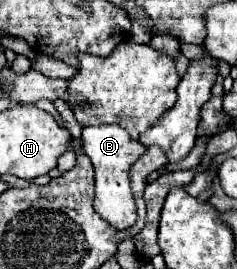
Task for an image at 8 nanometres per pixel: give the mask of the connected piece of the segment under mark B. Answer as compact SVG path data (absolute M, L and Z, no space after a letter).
M116 123L112 125L98 125L98 127L84 127L82 131L82 149L90 157L96 173L96 197L94 209L116 229L128 229L136 221L136 205L130 191L130 165L146 151L144 145L130 139L130 135Z

